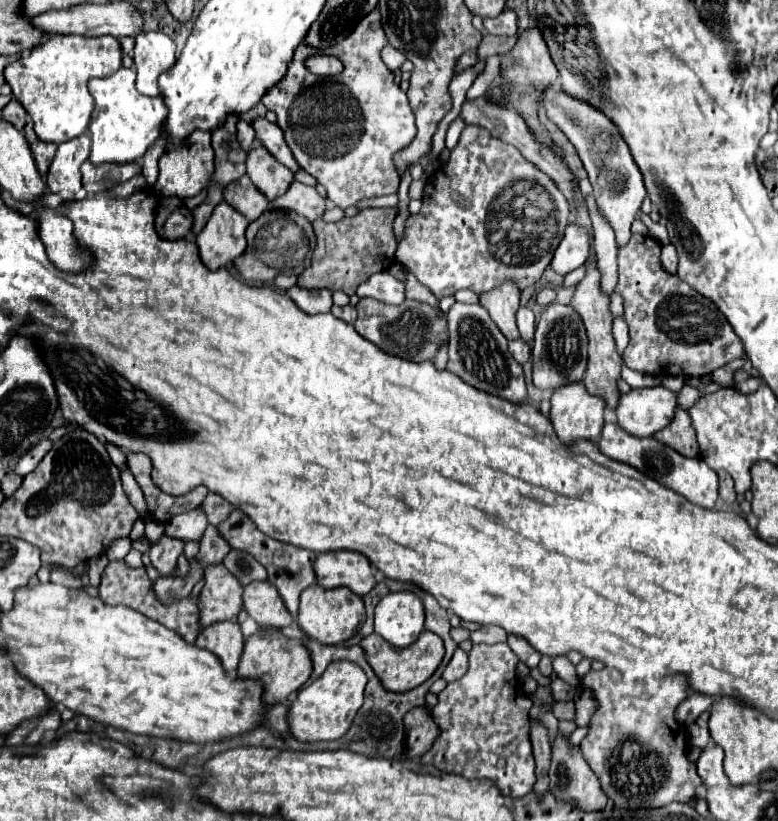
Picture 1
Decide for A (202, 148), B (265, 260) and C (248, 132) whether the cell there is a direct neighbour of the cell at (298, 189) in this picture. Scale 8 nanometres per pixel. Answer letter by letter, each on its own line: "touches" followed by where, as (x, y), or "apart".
A: apart
B: touches (292, 211)
C: apart

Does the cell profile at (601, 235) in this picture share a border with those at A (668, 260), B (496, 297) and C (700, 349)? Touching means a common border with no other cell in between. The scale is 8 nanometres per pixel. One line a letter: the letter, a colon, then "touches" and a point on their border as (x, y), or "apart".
A: apart
B: apart
C: touches (617, 269)

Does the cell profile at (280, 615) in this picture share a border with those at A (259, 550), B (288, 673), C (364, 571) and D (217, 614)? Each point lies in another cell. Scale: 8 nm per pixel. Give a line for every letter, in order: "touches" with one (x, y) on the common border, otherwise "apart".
A: touches (282, 598)
B: touches (272, 628)
C: apart
D: touches (242, 599)

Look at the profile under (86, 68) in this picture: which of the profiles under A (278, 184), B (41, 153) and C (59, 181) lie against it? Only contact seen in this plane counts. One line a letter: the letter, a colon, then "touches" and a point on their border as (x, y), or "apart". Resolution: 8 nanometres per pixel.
A: apart
B: touches (38, 137)
C: touches (73, 138)

